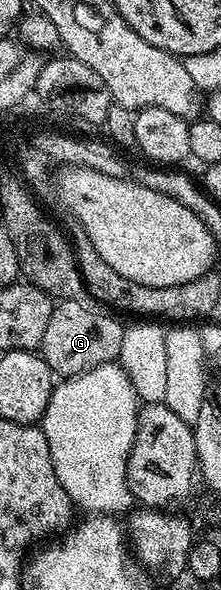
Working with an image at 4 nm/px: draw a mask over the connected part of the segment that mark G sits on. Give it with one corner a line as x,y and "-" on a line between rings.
73,299
59,300
51,312
40,346
40,355
48,363
50,372
65,379
117,362
124,328
123,322
120,323
117,319
119,320
104,305
87,308

